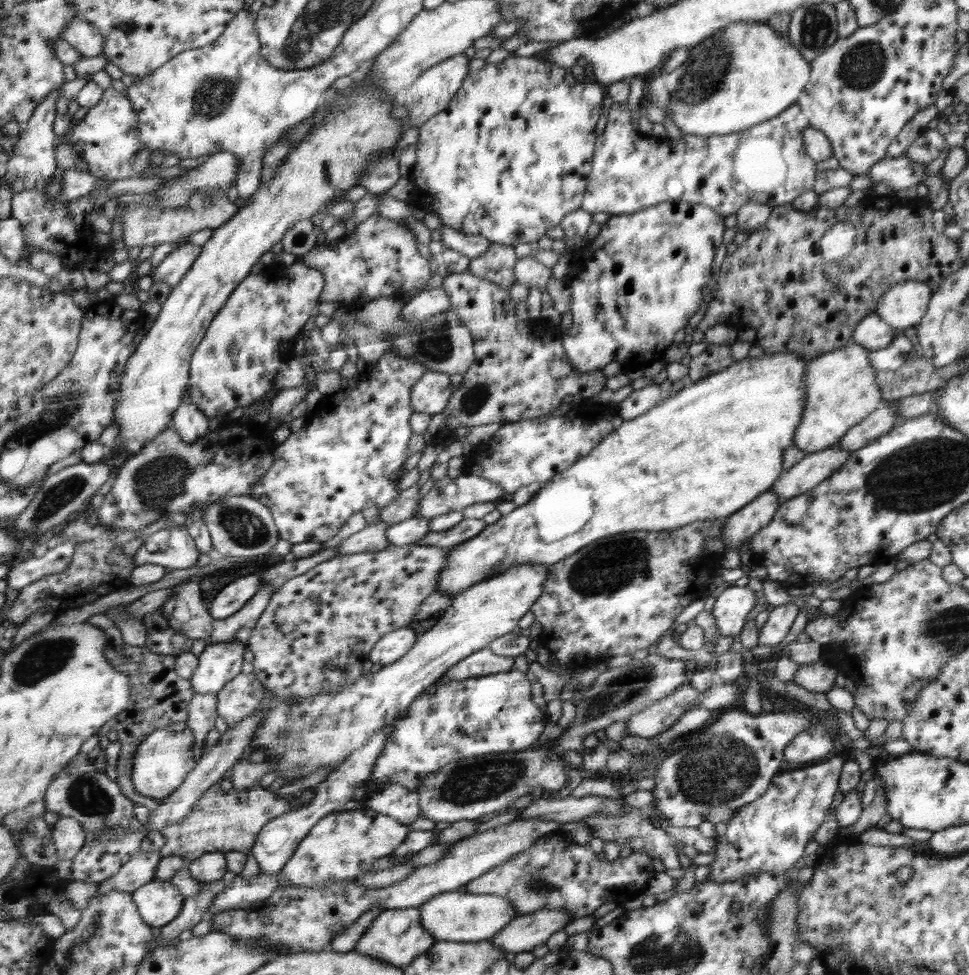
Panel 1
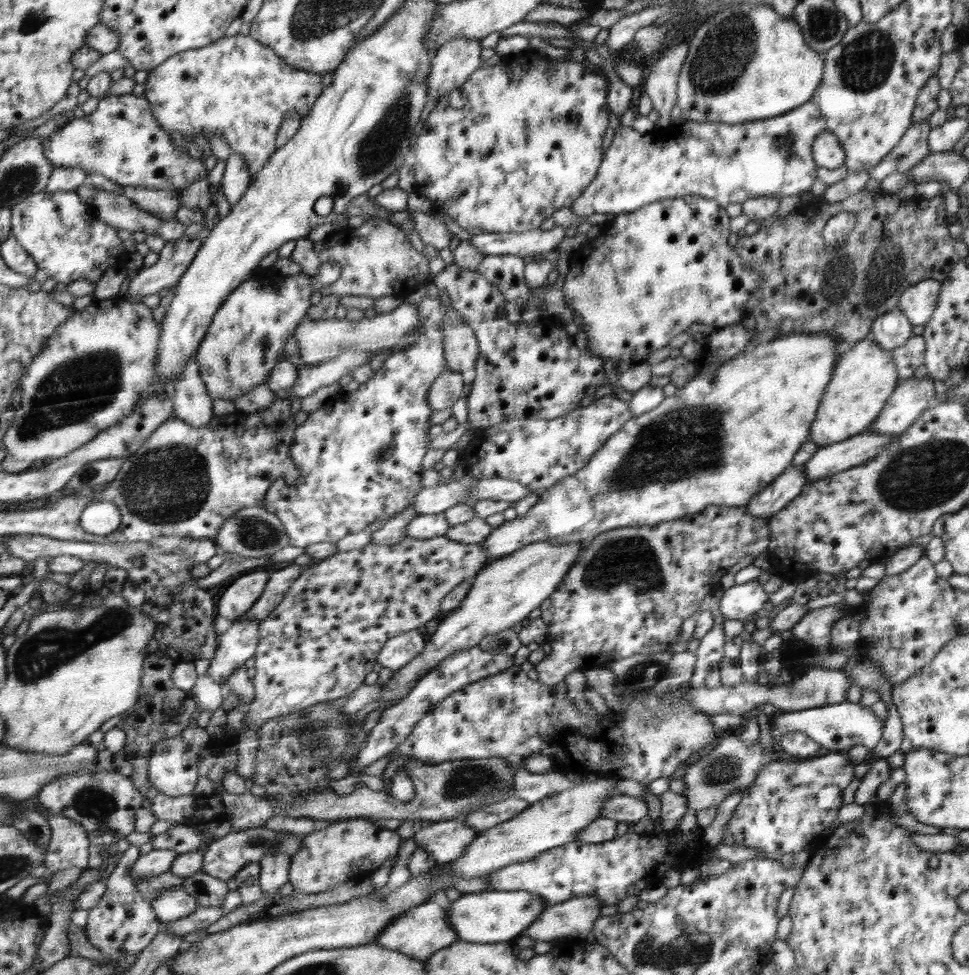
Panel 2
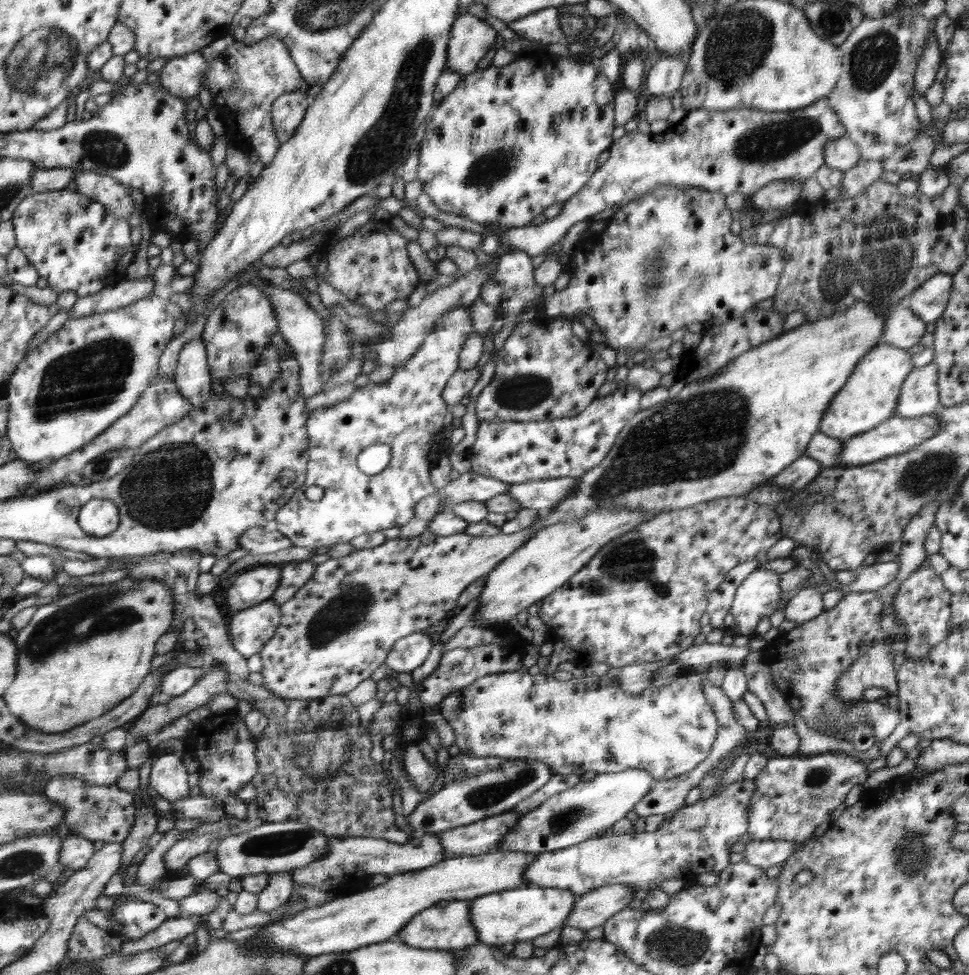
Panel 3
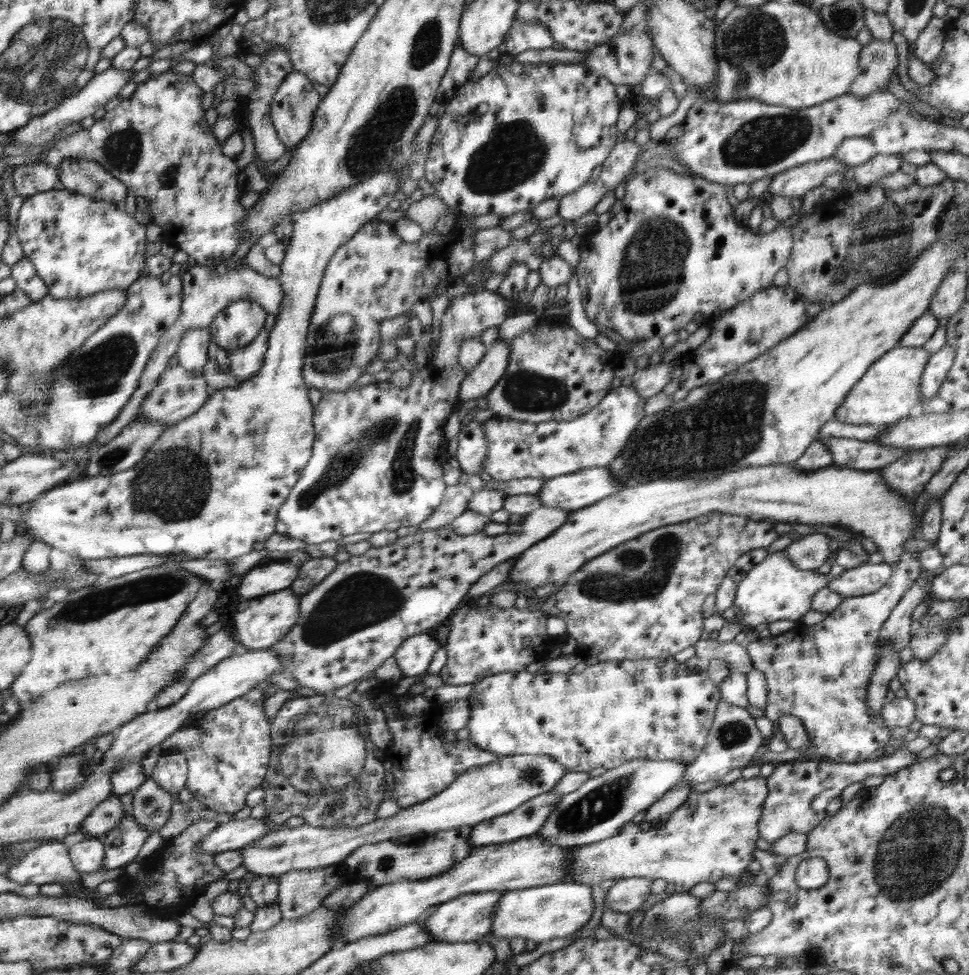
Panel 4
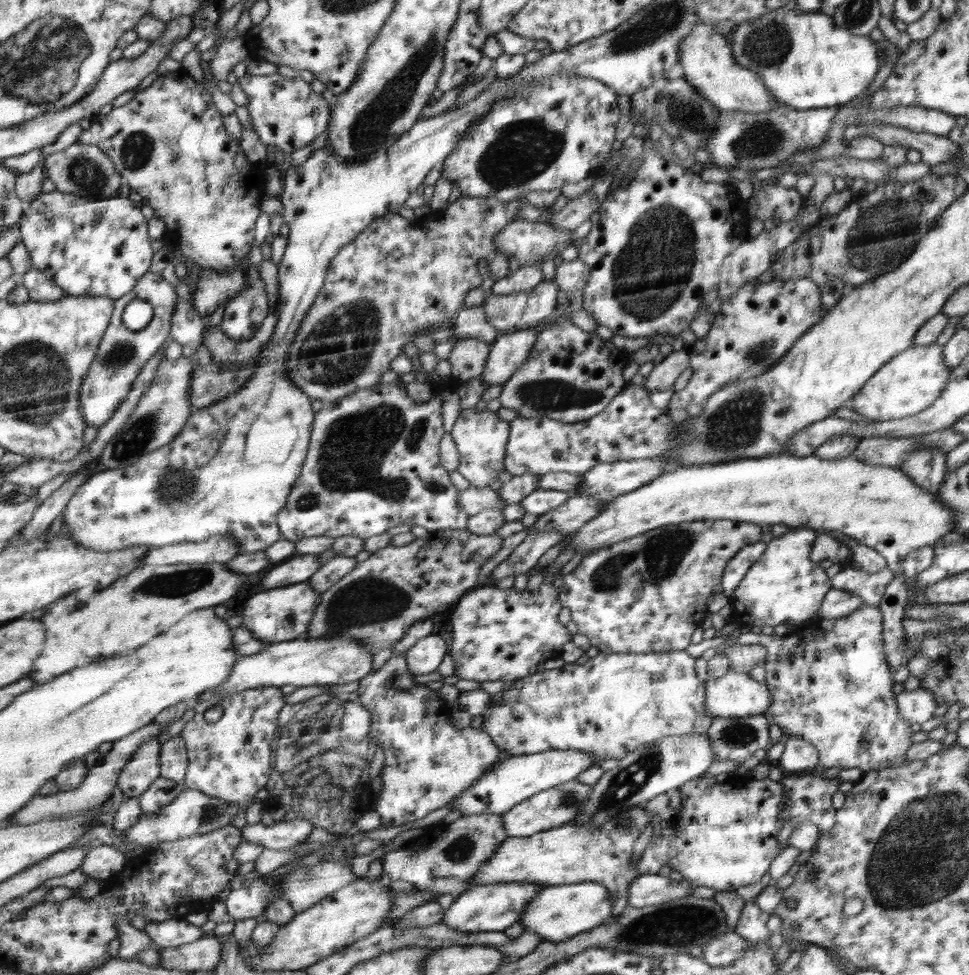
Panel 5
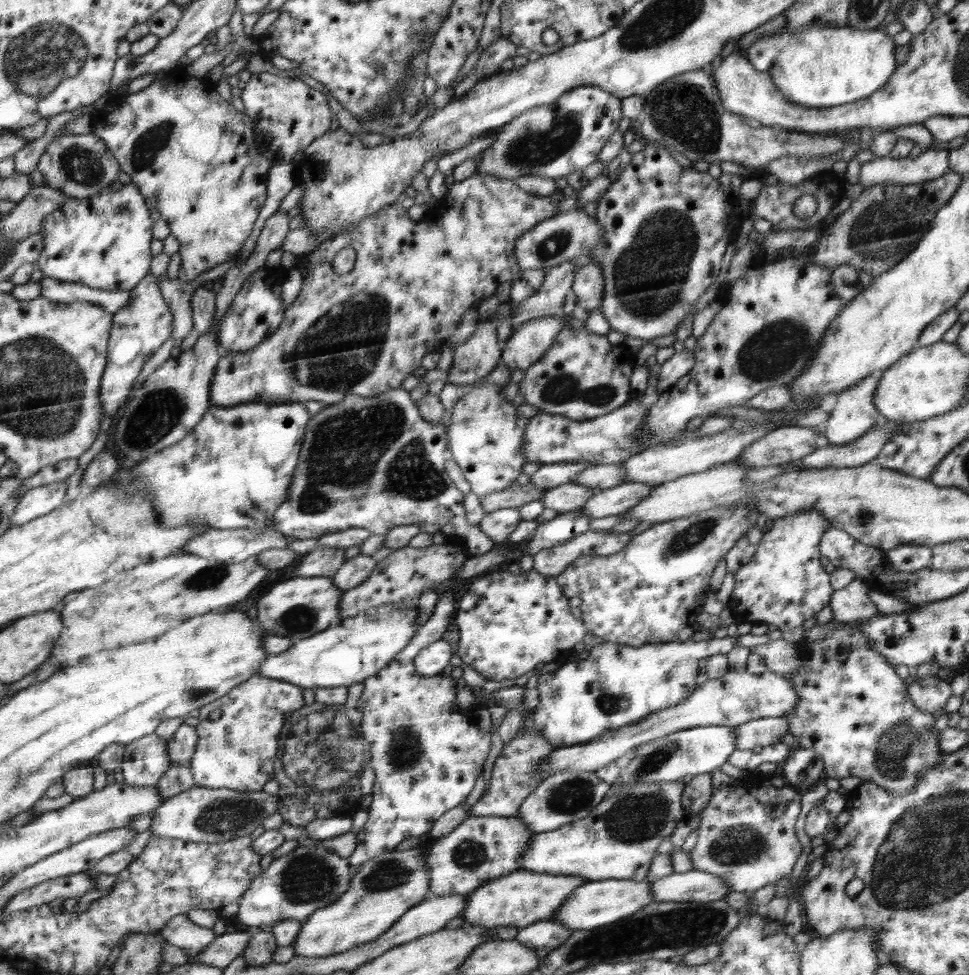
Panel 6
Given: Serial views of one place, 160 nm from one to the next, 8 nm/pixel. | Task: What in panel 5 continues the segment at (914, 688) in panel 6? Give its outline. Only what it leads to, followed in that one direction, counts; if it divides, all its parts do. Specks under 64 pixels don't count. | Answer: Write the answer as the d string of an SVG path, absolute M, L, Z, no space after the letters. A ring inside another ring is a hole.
M923 686L912 691L902 691L897 694L895 701L900 716L903 716L911 723L921 725L940 712L933 692L923 688Z

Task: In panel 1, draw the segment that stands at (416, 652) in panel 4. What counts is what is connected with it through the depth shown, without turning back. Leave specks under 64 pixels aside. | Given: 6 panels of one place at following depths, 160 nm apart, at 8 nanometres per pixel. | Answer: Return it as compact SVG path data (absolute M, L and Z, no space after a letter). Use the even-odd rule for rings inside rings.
M410 626L399 628L384 635L375 644L370 654L370 660L382 666L396 663L415 646L417 640L416 632Z

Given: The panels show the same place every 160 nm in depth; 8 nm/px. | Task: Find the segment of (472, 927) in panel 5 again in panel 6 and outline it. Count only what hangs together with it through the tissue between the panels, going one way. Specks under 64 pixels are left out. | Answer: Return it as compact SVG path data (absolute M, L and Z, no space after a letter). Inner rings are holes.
M516 871L471 892L465 902L462 918L465 923L479 924L484 928L514 926L521 929L558 914L566 900L587 882L580 876Z

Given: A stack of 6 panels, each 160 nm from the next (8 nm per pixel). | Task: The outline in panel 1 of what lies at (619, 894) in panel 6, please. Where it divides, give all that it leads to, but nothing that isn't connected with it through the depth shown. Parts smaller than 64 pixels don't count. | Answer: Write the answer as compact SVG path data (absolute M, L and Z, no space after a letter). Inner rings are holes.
M458 891L436 895L435 898L422 903L419 908L422 909L423 928L426 928L426 931L436 938L436 942L489 942L508 922L520 915L507 897Z

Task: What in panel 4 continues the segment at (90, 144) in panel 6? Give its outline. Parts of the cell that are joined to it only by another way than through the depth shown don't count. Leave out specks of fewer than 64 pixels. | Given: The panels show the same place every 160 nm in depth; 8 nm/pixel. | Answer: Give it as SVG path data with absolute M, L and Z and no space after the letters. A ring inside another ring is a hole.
M67 158L57 169L64 188L96 200L123 203L129 188L96 161Z

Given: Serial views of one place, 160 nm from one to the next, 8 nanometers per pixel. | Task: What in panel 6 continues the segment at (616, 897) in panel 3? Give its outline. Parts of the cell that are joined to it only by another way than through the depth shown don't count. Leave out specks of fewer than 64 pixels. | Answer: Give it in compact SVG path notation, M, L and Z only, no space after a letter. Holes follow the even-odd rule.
M695 869L682 874L671 872L668 876L654 880L651 889L653 902L657 904L666 901L707 903L718 899L725 900L725 896L731 891L716 875Z

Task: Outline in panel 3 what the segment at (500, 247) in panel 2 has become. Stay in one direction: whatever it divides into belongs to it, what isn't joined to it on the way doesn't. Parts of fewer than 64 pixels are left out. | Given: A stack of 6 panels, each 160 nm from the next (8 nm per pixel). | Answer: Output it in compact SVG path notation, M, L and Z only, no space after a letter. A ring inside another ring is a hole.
M818 99L815 103L794 111L761 111L757 108L733 108L732 110L689 111L686 116L662 134L642 134L637 130L626 133L608 149L609 158L600 166L600 172L592 175L592 184L582 188L578 194L563 203L558 216L540 225L511 227L500 232L502 248L512 246L513 251L524 250L532 258L542 254L553 244L561 243L568 230L578 222L588 221L605 208L616 210L631 200L644 196L659 184L674 186L694 186L708 191L721 191L725 196L738 193L745 197L753 195L759 188L775 180L791 180L803 184L823 165L823 148L831 140L844 137L846 128L839 116L828 106L827 100Z

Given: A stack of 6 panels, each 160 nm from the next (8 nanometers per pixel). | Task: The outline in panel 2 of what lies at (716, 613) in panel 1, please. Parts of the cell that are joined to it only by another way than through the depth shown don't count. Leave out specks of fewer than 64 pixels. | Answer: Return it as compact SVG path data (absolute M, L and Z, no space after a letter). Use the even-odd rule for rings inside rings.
M757 578L723 590L719 606L725 620L743 621L767 608L769 601L763 582L764 578Z

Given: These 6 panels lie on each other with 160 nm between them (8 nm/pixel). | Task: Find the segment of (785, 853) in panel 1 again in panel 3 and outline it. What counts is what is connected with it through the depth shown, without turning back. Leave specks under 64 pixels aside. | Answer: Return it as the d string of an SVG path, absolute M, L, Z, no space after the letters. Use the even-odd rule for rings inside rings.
M843 752L809 756L778 754L753 779L756 788L748 804L748 836L756 840L786 840L796 844L812 837L832 811L844 803L853 786L869 777L866 765Z

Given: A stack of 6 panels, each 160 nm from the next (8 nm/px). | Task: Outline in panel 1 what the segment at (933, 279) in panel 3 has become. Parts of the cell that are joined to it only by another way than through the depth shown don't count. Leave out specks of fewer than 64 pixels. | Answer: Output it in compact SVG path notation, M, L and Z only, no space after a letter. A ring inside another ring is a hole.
M918 281L891 286L876 303L873 312L898 333L915 328L927 312L932 292L927 284Z

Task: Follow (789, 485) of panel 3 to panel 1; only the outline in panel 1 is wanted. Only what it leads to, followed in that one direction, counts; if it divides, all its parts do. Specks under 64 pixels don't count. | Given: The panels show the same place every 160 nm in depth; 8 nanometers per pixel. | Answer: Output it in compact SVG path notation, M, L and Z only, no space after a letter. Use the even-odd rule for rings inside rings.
M767 489L739 511L724 518L721 540L725 550L734 550L764 528L779 507L777 494Z

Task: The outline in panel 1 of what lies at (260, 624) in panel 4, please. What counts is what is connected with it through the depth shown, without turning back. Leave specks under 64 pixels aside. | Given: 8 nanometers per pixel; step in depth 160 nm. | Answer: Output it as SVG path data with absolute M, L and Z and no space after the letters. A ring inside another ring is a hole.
M240 640L206 645L205 650L197 658L198 666L194 674L188 680L192 692L217 693L236 675L242 674L244 649L247 647L247 643Z

